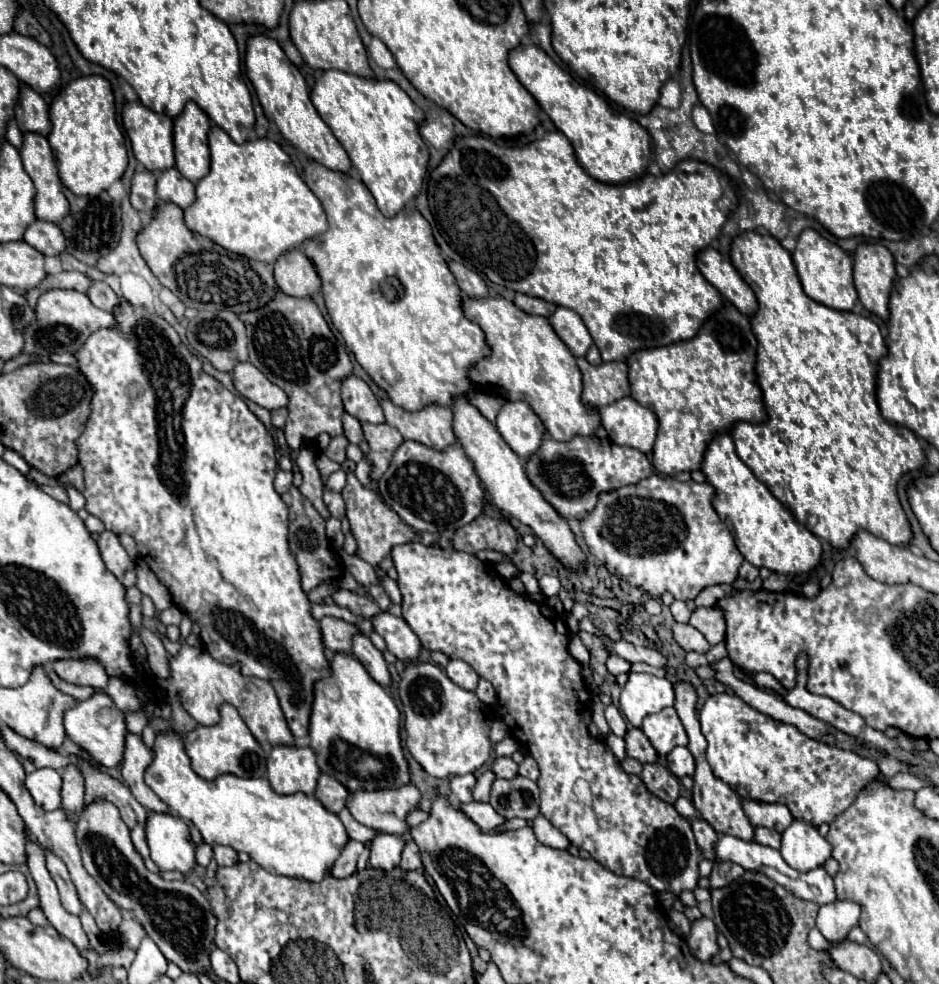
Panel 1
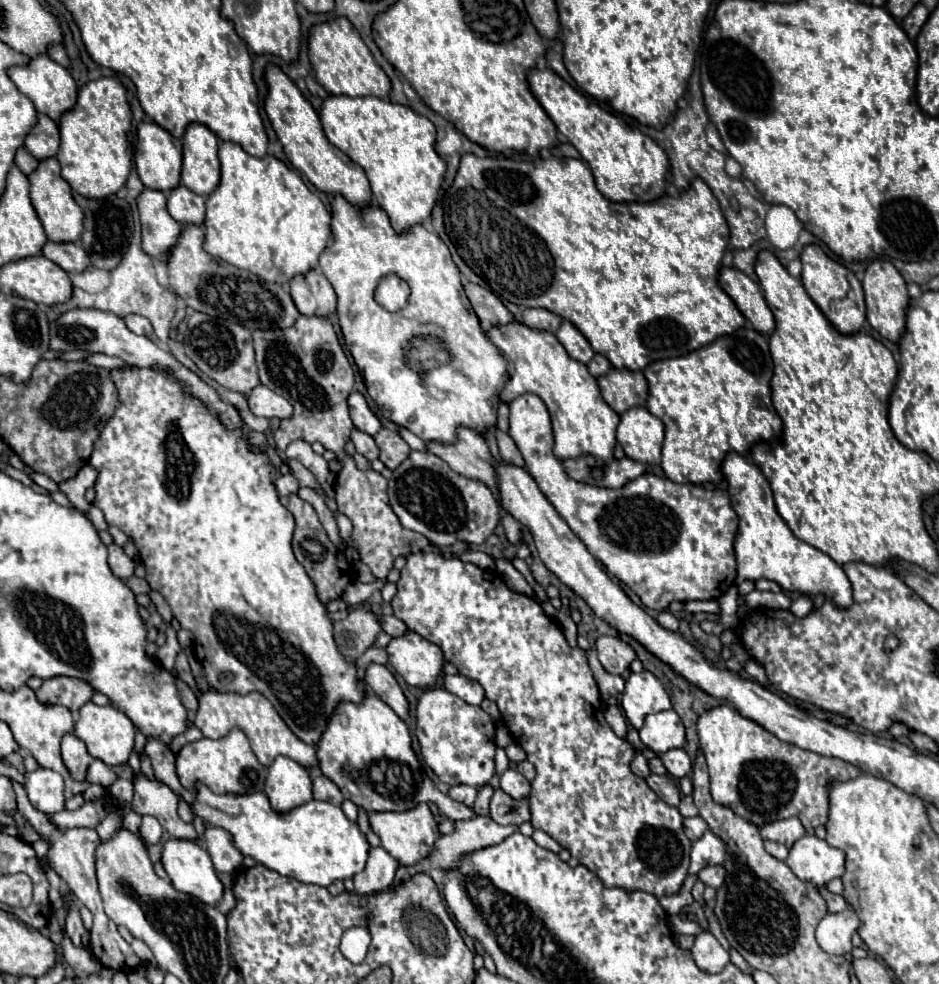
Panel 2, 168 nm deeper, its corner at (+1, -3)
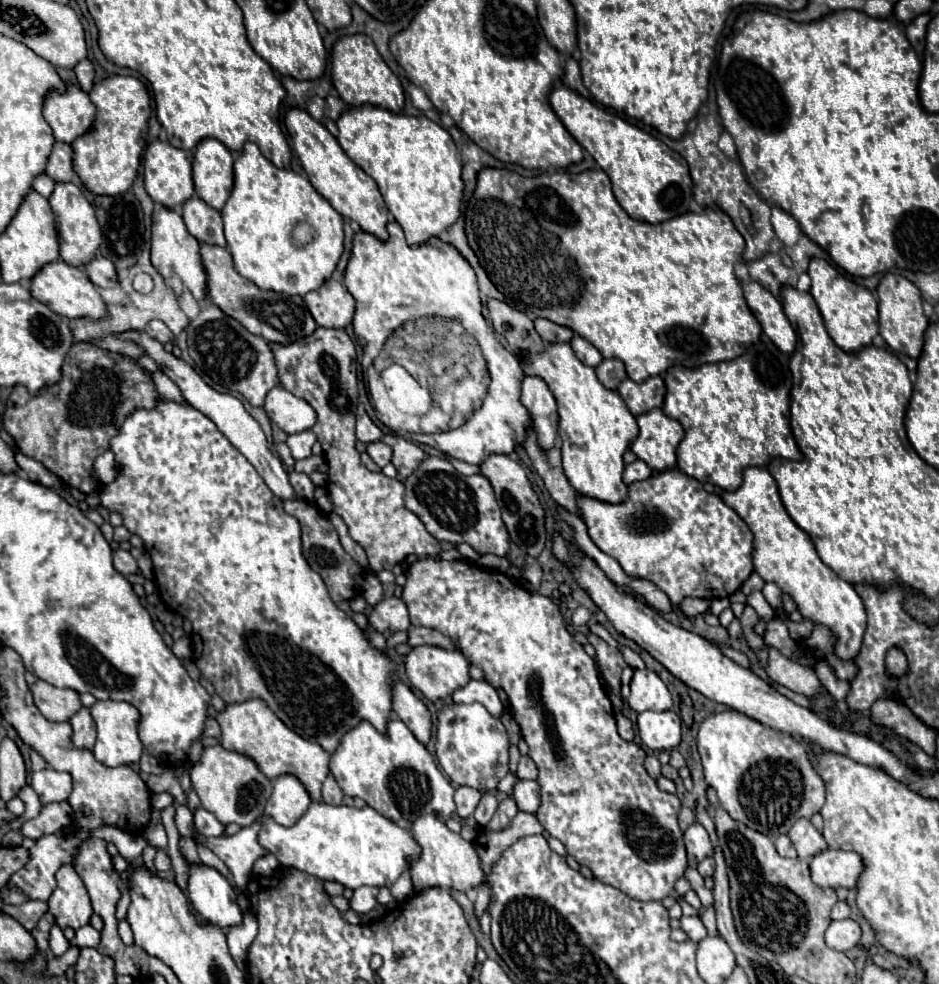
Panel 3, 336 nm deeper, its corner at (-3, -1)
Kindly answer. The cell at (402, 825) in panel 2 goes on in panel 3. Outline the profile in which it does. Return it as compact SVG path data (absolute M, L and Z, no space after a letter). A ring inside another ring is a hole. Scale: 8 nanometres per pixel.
M422 815L410 821L410 833L422 849L420 857L408 859L414 889L420 891L426 887L446 887L468 891L470 887L478 887L484 881L484 873L480 869L480 861L476 857L476 851L472 849L472 843L464 841L458 833L450 831L446 823L440 821L436 815Z

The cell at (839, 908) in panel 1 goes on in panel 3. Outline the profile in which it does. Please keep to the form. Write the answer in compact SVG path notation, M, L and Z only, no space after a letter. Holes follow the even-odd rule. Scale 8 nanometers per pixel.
M854 919L830 921L826 929L826 945L836 951L848 951L860 941L860 925Z

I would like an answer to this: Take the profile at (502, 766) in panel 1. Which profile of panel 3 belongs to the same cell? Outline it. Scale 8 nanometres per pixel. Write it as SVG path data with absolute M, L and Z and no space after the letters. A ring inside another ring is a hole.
M518 779L514 783L514 793L512 793L516 805L520 811L534 813L540 807L540 787L536 781L524 781Z

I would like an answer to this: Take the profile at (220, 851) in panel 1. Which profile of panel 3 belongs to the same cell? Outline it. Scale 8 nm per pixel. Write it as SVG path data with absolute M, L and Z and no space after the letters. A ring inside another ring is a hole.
M198 809L194 813L194 825L196 825L196 829L200 829L200 833L210 835L210 837L226 833L226 827L212 813L208 813L206 809Z

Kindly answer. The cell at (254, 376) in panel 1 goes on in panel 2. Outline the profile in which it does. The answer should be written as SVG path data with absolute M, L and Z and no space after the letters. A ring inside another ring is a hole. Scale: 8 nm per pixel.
M258 385L250 395L248 395L248 405L250 405L250 411L258 417L266 417L266 419L272 419L272 417L278 417L278 419L288 419L292 417L292 405L280 397L278 393L270 391L268 387L264 385Z

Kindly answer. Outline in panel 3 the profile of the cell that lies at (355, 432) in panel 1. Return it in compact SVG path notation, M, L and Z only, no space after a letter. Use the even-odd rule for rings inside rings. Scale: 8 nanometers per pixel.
M382 441L368 443L368 445L366 445L366 451L368 451L368 455L372 457L372 461L374 461L376 465L380 465L380 467L384 467L384 465L392 459L392 449L390 449L386 443L382 443Z

